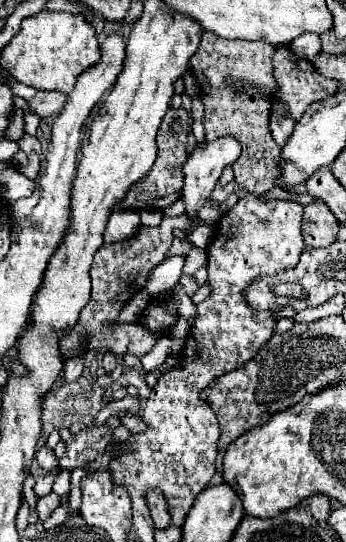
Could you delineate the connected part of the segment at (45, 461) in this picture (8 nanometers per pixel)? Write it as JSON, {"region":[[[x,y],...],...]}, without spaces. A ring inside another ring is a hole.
{"region":[[[44,445],[44,447],[38,449],[38,453],[36,453],[36,461],[38,461],[38,465],[40,465],[46,473],[58,469],[58,457],[54,455],[54,451],[52,451],[48,445]]]}

